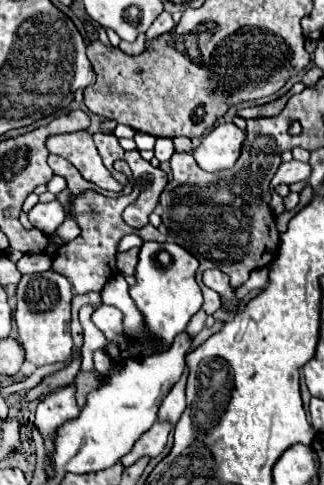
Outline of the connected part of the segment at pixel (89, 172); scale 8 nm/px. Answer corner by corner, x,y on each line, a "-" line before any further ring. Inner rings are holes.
71,132
71,134
55,134
49,136
45,142
51,154
59,154
67,158
75,168
83,174
83,178
91,180
103,190
121,192
121,184
113,180
109,170
103,166
101,156
93,144
89,132

